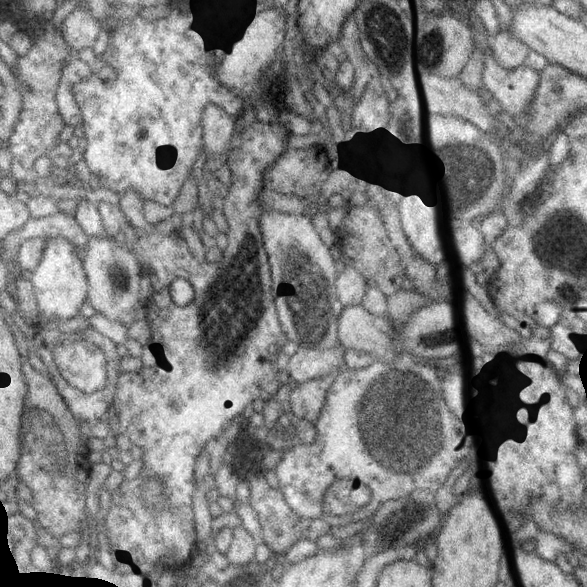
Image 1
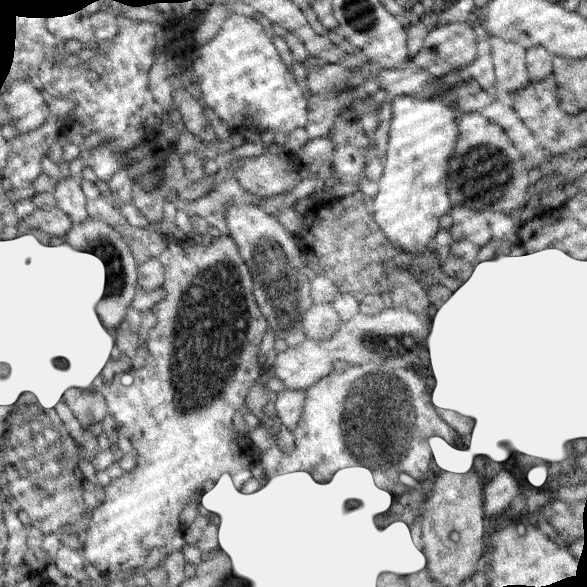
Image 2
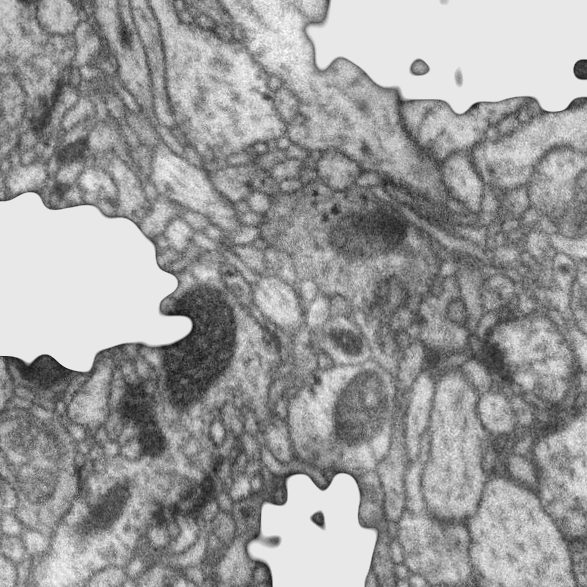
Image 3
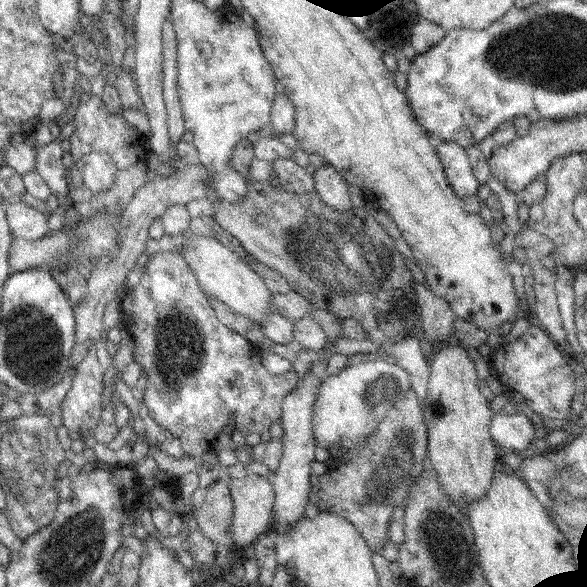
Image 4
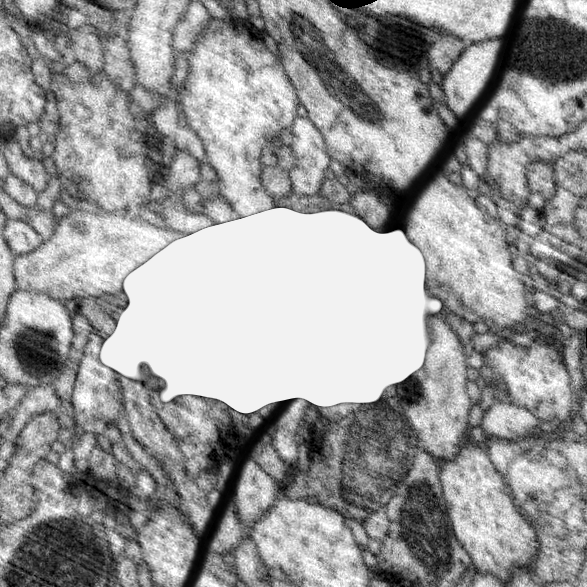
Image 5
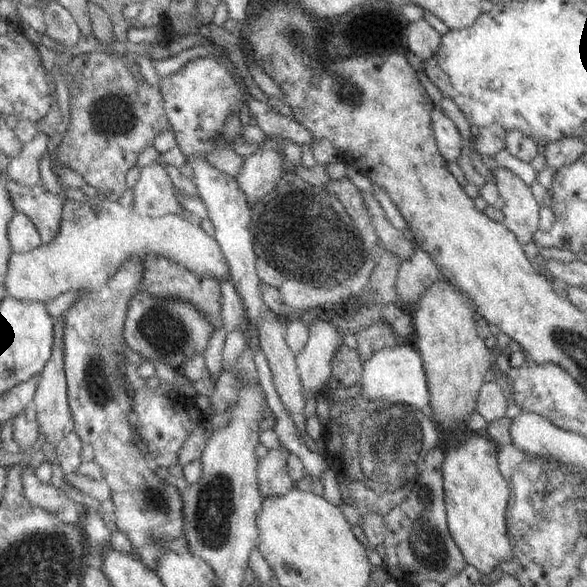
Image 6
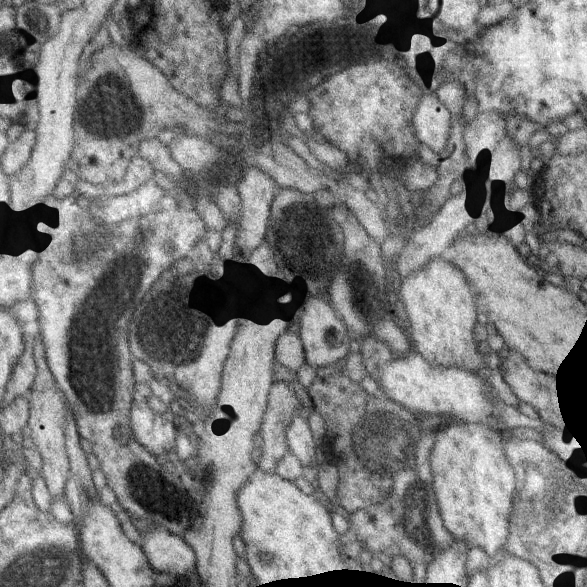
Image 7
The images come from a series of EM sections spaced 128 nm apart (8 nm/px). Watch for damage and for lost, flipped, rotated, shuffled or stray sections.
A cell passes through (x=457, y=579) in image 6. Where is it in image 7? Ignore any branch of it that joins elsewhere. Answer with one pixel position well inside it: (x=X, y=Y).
(x=549, y=527)

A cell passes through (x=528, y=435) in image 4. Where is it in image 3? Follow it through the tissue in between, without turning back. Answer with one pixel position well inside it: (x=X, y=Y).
(x=493, y=410)

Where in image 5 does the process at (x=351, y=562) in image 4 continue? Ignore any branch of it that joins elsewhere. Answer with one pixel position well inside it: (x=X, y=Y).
(x=320, y=579)

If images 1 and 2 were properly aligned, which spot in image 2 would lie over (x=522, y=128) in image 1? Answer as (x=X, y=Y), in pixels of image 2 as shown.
(x=536, y=125)

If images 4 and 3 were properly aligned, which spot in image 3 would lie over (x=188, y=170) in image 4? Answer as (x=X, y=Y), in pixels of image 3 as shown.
(x=191, y=184)

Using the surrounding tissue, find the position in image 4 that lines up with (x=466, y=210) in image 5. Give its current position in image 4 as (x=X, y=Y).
(x=477, y=222)

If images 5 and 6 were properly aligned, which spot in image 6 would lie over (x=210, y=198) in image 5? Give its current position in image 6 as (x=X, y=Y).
(x=187, y=183)

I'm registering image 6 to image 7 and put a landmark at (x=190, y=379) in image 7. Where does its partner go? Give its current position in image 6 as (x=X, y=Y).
(x=192, y=378)

